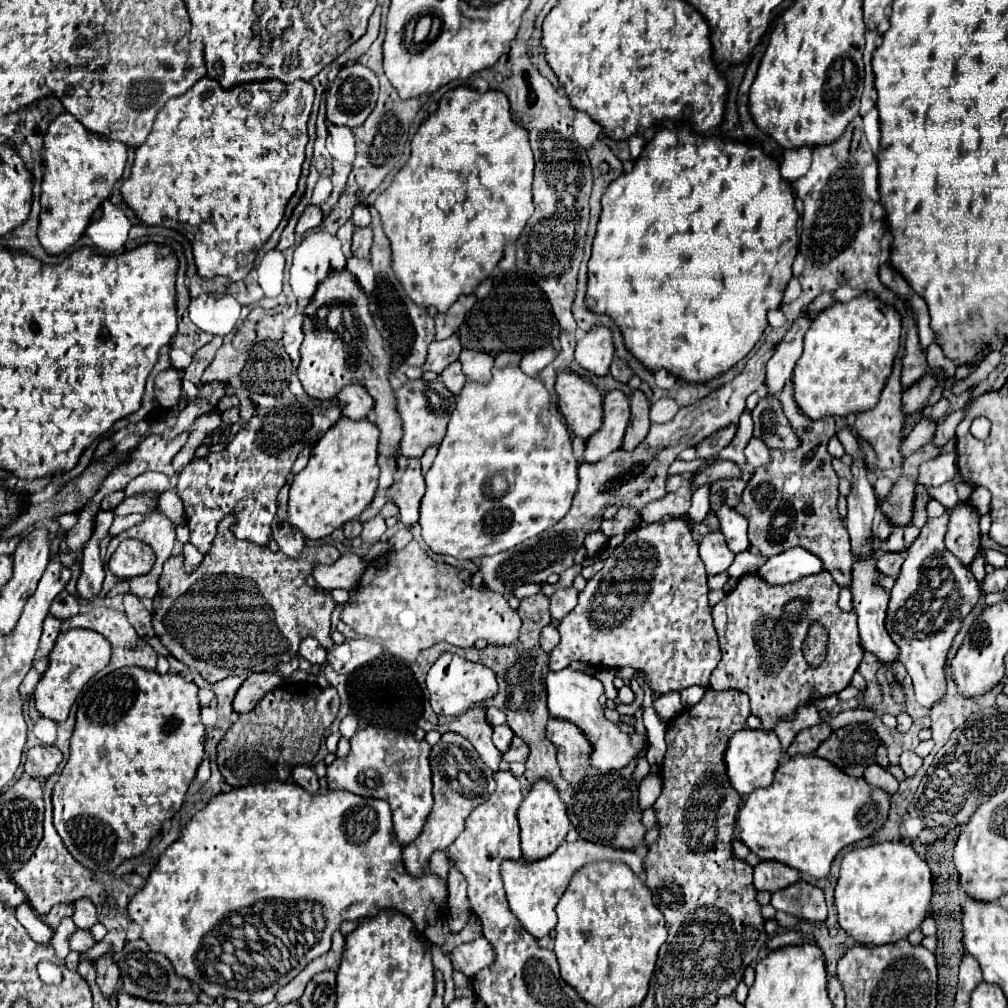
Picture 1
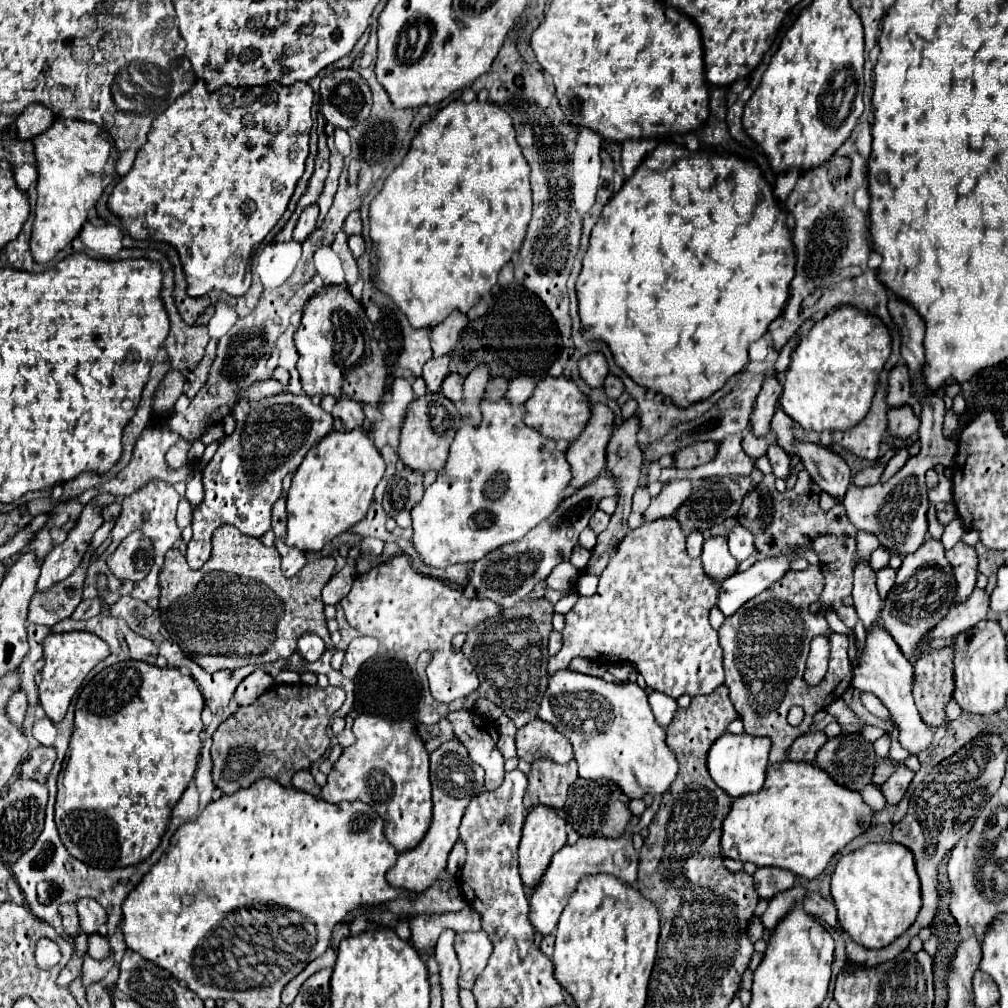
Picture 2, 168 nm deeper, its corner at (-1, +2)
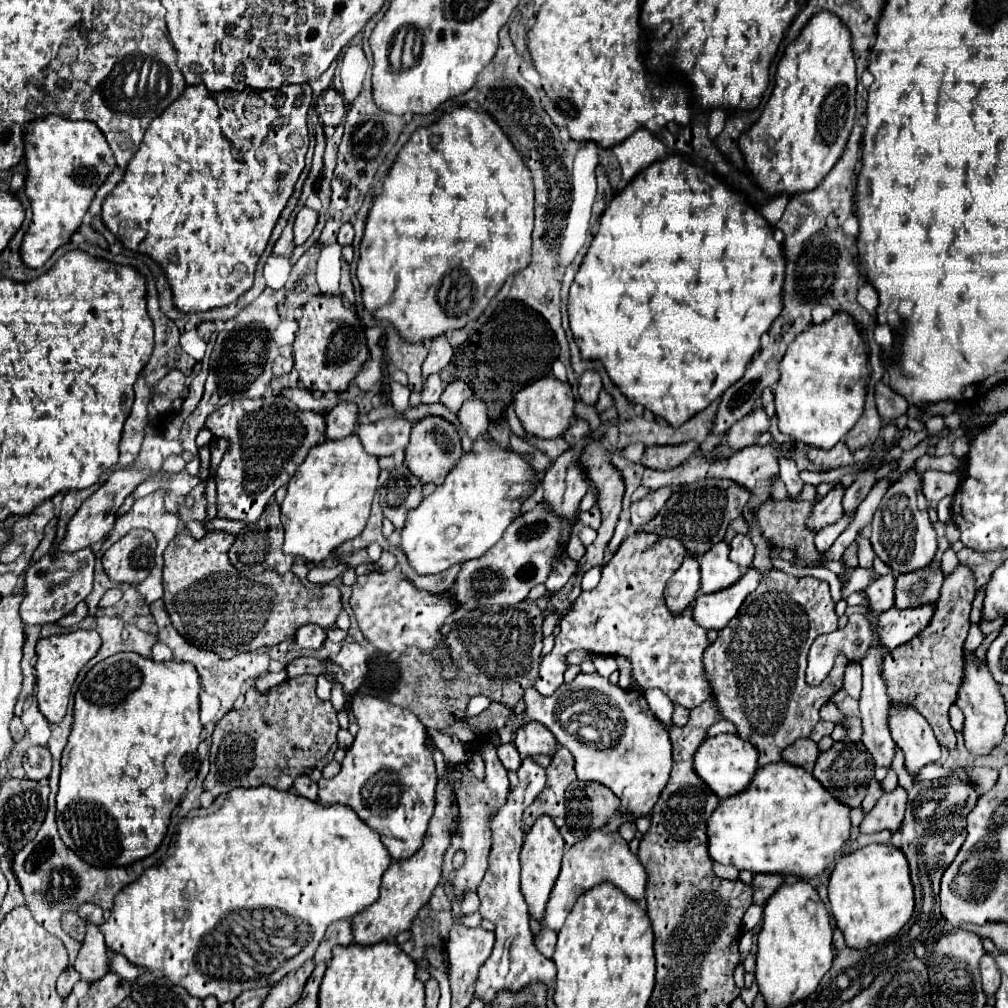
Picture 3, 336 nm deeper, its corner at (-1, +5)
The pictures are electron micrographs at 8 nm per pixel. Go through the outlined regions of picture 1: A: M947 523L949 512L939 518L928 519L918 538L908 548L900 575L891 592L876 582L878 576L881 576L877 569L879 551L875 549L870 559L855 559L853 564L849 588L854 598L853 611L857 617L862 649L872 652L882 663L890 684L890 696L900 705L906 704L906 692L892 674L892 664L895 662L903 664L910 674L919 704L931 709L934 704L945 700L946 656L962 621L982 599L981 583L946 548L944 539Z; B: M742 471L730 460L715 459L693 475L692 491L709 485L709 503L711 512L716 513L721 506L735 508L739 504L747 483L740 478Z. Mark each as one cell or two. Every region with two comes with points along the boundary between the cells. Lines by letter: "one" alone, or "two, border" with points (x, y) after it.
A: two, border (889, 592), (884, 624), (889, 637), (898, 648), (897, 661)
B: two, border (739, 478), (724, 477), (715, 479), (708, 484)

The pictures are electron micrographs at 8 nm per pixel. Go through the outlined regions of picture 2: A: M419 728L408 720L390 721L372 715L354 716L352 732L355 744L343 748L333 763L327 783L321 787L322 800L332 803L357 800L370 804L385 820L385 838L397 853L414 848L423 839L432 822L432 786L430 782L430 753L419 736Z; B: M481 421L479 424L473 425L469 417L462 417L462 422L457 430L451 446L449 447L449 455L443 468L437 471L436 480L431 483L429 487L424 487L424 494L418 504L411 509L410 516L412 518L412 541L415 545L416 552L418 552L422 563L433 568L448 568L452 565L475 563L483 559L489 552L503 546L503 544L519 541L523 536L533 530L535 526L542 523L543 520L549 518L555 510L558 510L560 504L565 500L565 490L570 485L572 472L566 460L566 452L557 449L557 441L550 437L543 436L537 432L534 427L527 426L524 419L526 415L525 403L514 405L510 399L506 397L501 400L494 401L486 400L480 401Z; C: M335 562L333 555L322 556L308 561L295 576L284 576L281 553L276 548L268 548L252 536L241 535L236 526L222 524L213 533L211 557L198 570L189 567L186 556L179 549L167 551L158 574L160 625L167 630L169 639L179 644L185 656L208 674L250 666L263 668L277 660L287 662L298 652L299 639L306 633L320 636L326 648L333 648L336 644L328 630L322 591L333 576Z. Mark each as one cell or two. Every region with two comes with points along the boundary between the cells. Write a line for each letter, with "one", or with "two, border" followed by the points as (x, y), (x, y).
A: one
B: one
C: one

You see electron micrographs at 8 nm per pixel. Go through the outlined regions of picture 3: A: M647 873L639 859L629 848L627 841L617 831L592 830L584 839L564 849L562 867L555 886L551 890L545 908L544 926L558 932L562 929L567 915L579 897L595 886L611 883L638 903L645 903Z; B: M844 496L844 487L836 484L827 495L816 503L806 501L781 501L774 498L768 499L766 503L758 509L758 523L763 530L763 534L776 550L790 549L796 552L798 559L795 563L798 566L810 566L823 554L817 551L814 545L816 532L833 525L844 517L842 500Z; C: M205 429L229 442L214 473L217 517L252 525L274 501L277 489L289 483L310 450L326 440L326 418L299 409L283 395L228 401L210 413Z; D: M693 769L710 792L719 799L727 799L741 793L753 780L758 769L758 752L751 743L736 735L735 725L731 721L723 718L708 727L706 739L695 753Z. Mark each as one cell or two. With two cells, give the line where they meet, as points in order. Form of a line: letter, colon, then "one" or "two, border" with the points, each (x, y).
A: one
B: two, border (814, 503), (806, 519), (806, 526), (815, 532)
C: one
D: two, border (735, 734), (719, 733), (706, 738)

